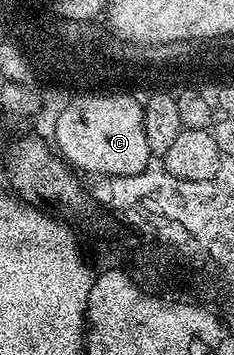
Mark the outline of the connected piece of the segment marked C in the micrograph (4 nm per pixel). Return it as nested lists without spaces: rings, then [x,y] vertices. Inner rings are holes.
[[[76,93],[67,100],[61,113],[55,116],[56,143],[54,147],[57,152],[73,168],[79,172],[89,171],[89,176],[117,175],[126,177],[134,173],[142,173],[149,170],[150,161],[154,156],[150,145],[146,145],[146,129],[142,129],[142,113],[144,108],[140,99],[133,99],[125,94],[119,93]]]

